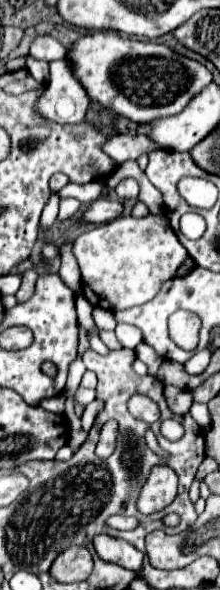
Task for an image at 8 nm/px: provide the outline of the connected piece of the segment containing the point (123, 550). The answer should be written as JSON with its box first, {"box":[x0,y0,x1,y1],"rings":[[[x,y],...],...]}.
{"box":[92,533,142,571],"rings":[[[102,533],[102,535],[96,535],[92,543],[94,543],[94,549],[100,555],[100,559],[104,559],[108,563],[116,563],[124,569],[140,571],[142,553],[134,545],[130,545],[128,541]]]}

